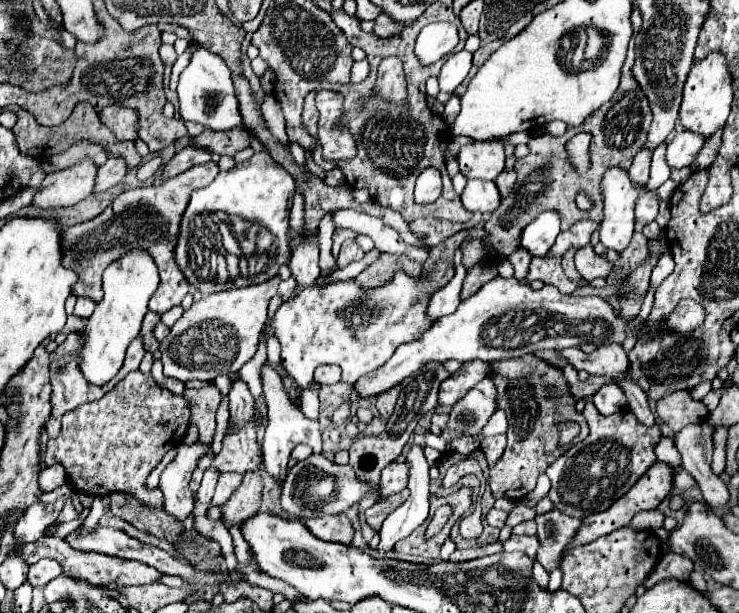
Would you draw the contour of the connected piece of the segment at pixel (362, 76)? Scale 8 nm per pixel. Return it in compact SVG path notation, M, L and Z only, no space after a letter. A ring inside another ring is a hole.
M368 60L354 62L354 66L352 66L352 78L350 78L350 82L352 82L352 84L356 84L356 82L362 82L362 80L366 80L368 72L370 72L370 64L368 64Z

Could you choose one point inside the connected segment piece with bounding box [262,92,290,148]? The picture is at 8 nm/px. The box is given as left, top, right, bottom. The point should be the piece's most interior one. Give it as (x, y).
(271, 109)

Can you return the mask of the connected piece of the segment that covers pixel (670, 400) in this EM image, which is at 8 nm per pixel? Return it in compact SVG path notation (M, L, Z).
M688 390L674 392L658 400L656 412L662 422L666 422L674 432L680 432L680 428L688 424L700 424L708 416L708 408L704 406L704 402L694 402Z

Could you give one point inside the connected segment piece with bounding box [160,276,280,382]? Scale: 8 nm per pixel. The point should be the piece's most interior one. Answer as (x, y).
(217, 335)

